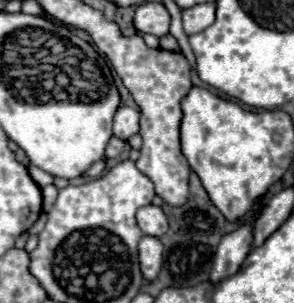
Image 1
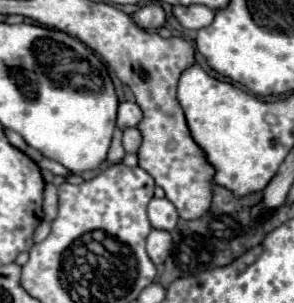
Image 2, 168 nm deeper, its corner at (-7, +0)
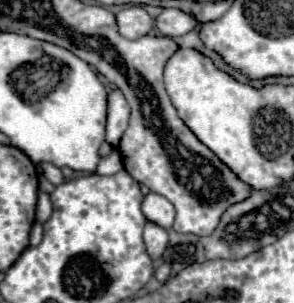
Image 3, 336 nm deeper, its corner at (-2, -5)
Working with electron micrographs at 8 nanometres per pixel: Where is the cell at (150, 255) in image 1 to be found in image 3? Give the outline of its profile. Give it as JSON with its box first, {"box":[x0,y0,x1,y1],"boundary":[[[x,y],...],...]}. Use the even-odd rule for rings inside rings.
{"box":[144,222,168,262],"boundary":[[[148,222],[144,228],[144,244],[146,244],[146,252],[148,256],[158,262],[168,246],[168,232],[162,230],[158,224]]]}

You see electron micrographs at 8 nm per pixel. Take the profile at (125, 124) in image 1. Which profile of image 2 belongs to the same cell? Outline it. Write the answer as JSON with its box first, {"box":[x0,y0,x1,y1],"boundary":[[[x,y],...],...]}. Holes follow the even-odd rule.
{"box":[117,101,143,131],"boundary":[[[121,101],[119,111],[117,111],[117,127],[123,131],[127,127],[135,127],[141,121],[143,113],[137,103],[133,101]]]}

